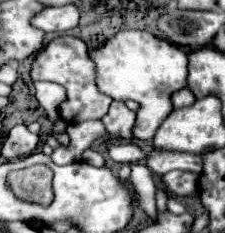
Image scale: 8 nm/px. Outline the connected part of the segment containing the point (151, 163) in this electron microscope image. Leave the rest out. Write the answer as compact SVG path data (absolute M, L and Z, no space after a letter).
M150 152L146 158L146 166L156 178L162 178L170 170L186 170L194 174L202 174L202 158L200 156L190 156L182 152Z

